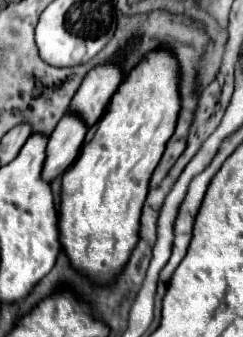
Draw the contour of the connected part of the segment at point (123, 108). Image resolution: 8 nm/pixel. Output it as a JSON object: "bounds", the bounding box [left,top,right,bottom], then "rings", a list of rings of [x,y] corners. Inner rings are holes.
{"bounds":[58,46,180,284],"rings":[[[160,46],[146,52],[118,86],[102,118],[88,128],[78,158],[62,176],[62,204],[58,222],[60,242],[72,266],[90,276],[96,284],[114,282],[114,276],[122,270],[126,258],[130,258],[130,250],[134,250],[138,242],[140,210],[148,194],[148,182],[164,154],[166,142],[174,134],[180,108],[180,64],[172,50]]]}

